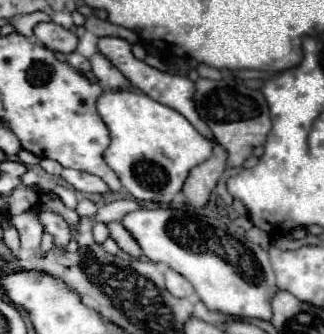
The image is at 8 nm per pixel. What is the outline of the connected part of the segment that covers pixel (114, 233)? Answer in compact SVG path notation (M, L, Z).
M116 221L108 223L108 229L110 229L110 237L116 239L116 243L120 245L122 251L126 251L132 257L140 257L142 255L140 245L136 243L136 239L130 235L130 231L122 223L116 223Z

